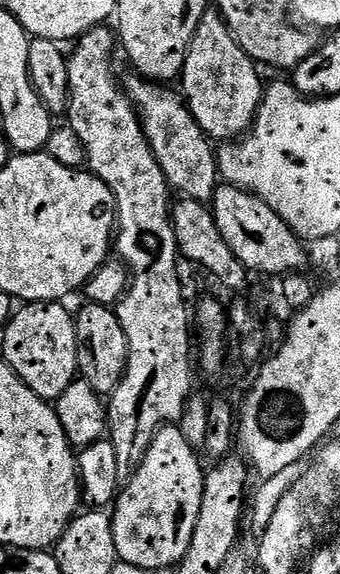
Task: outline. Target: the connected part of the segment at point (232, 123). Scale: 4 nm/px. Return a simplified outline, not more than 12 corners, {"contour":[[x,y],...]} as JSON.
{"contour":[[239,43],[243,66],[191,66],[181,94],[206,137],[244,136],[265,82]]}

